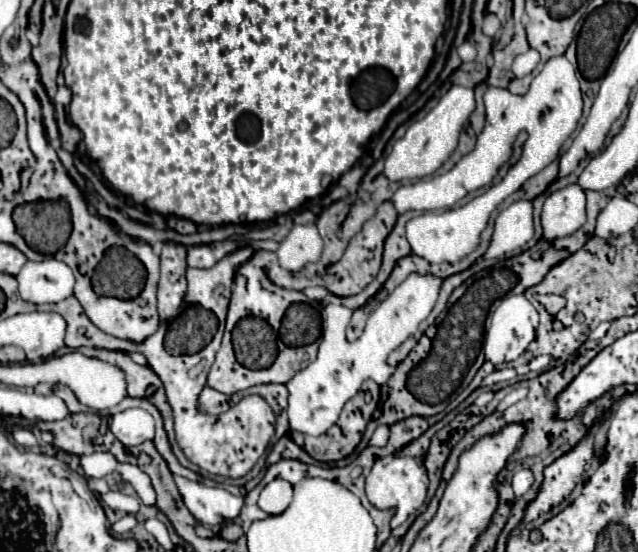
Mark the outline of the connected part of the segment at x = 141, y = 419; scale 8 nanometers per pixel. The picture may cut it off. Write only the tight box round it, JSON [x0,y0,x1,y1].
[111,408,155,446]

